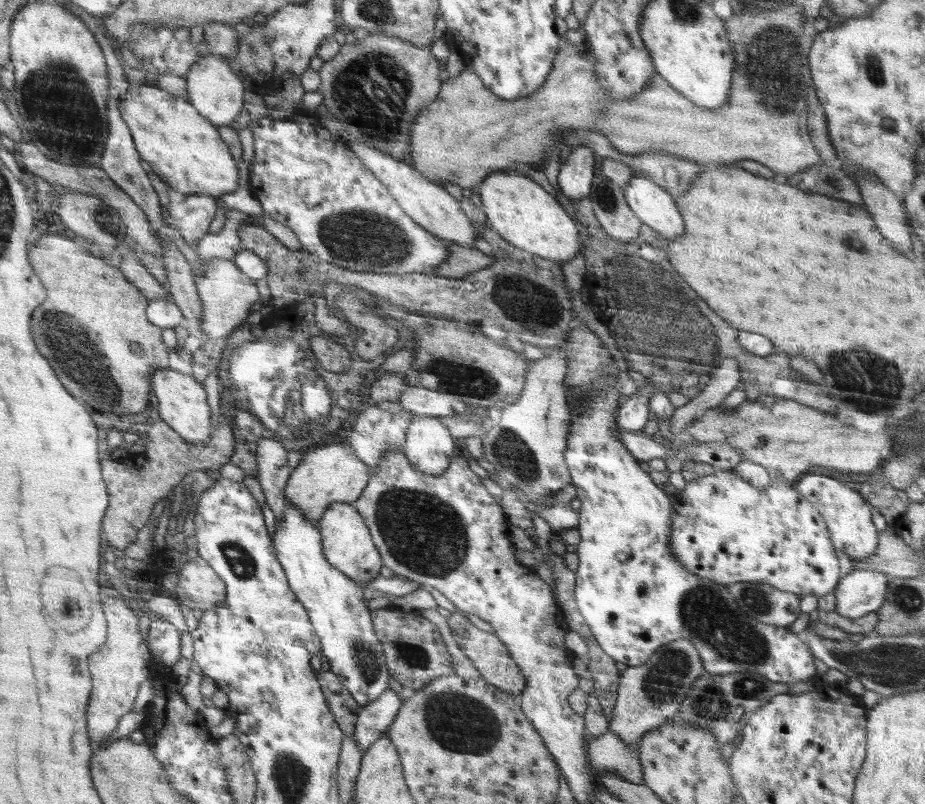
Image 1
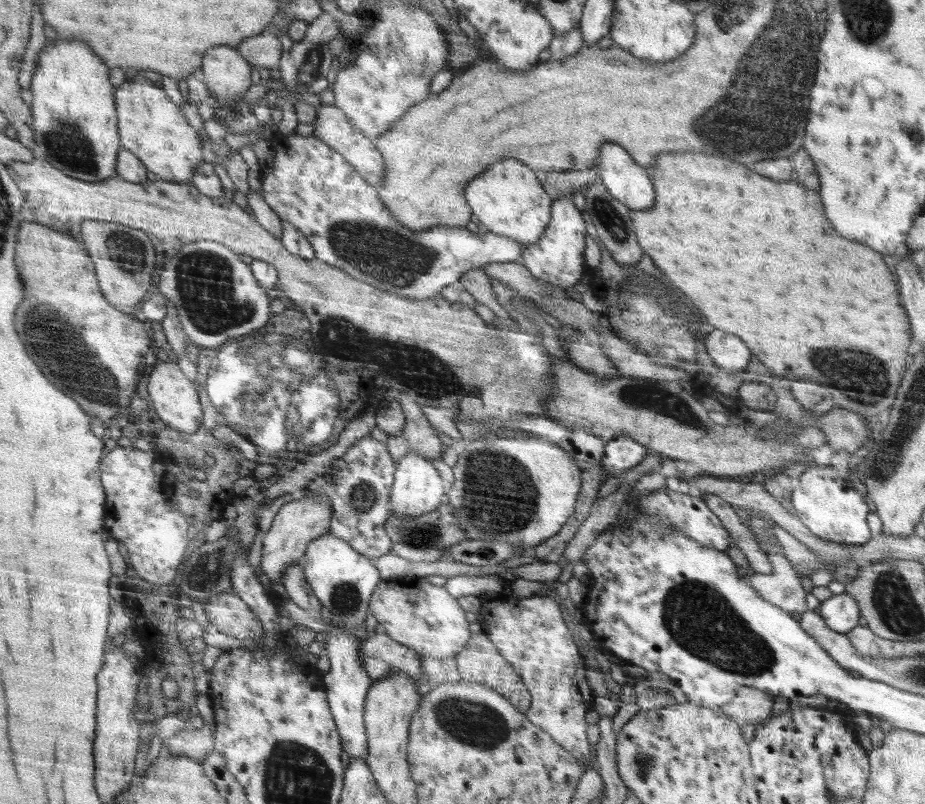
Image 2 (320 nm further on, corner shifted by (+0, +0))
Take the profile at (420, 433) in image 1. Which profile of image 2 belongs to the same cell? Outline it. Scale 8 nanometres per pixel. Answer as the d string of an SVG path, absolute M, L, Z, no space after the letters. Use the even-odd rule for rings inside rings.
M411 452L399 460L392 487L390 512L409 520L409 518L438 509L442 496L444 496L442 480L440 480L436 468L430 464L430 458L424 458L422 454Z

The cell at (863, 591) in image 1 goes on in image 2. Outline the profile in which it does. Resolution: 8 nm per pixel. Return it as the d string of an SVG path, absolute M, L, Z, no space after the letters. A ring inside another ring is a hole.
M842 593L821 602L820 615L823 615L831 630L847 635L858 626L861 612L855 598Z

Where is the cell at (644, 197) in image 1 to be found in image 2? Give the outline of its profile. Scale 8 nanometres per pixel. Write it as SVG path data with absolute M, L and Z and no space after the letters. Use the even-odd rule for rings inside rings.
M607 142L594 164L598 178L621 203L634 210L654 208L656 190L646 170L618 143Z

